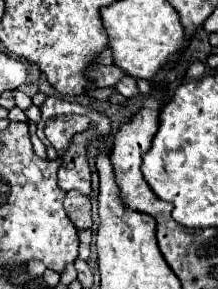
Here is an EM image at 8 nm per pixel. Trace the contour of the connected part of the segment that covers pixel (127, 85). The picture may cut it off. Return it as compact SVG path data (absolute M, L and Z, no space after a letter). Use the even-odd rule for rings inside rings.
M123 77L123 79L117 83L117 91L119 91L121 95L125 95L127 99L135 97L135 95L139 93L139 89L137 89L137 79L135 79L135 77Z

